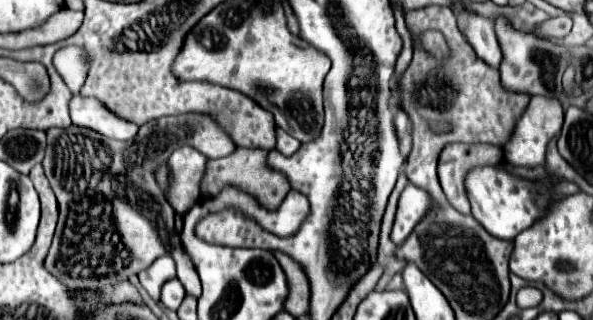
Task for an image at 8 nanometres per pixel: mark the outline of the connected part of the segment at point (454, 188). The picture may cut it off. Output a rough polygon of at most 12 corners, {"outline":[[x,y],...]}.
{"outline":[[449,143],[437,175],[447,201],[471,213],[465,175],[477,165],[503,161],[501,147]]}

